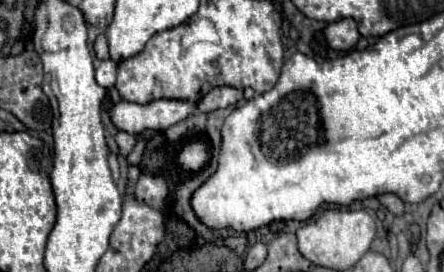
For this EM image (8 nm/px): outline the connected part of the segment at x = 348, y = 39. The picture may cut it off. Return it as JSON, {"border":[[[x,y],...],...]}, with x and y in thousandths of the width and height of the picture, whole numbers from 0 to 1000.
{"border":[[[770,66],[761,81],[739,88],[730,110],[730,140],[743,176],[752,184],[793,184],[811,140],[802,81],[793,66]]]}

